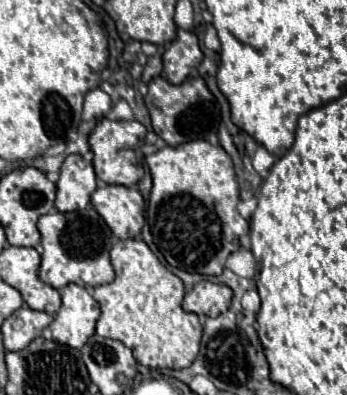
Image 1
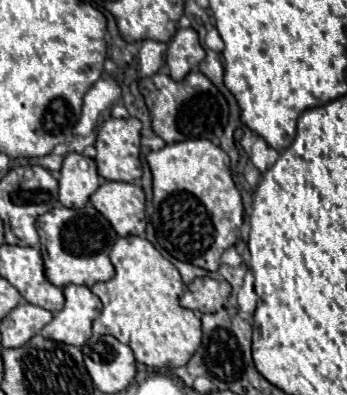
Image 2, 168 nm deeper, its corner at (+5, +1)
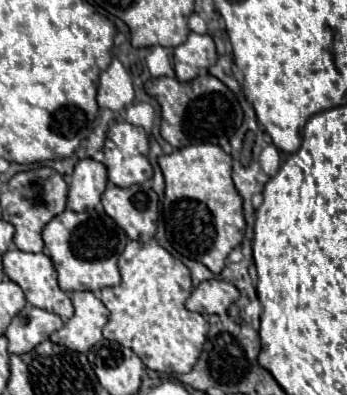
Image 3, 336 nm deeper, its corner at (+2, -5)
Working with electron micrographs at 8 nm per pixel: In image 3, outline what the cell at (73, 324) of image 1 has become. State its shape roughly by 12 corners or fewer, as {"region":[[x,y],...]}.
{"region":[[77,291],[75,315],[51,341],[85,353],[101,339],[109,311],[91,291]]}

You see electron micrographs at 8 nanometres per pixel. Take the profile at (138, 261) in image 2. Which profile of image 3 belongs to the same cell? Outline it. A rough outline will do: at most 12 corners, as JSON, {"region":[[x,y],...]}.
{"region":[[129,241],[101,289],[103,337],[189,373],[209,329],[185,265]]}

